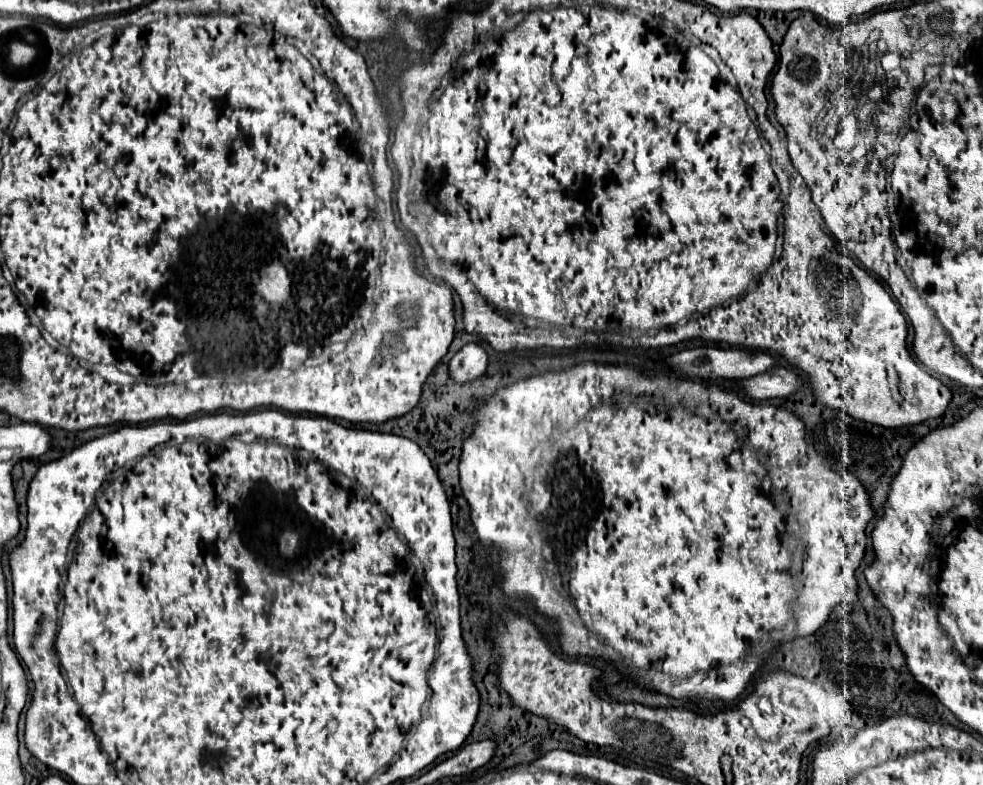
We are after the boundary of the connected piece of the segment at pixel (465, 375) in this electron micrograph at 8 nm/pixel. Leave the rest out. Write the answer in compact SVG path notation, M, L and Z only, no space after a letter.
M469 342L465 344L449 362L449 372L455 382L471 382L479 378L487 370L487 352L481 344Z

